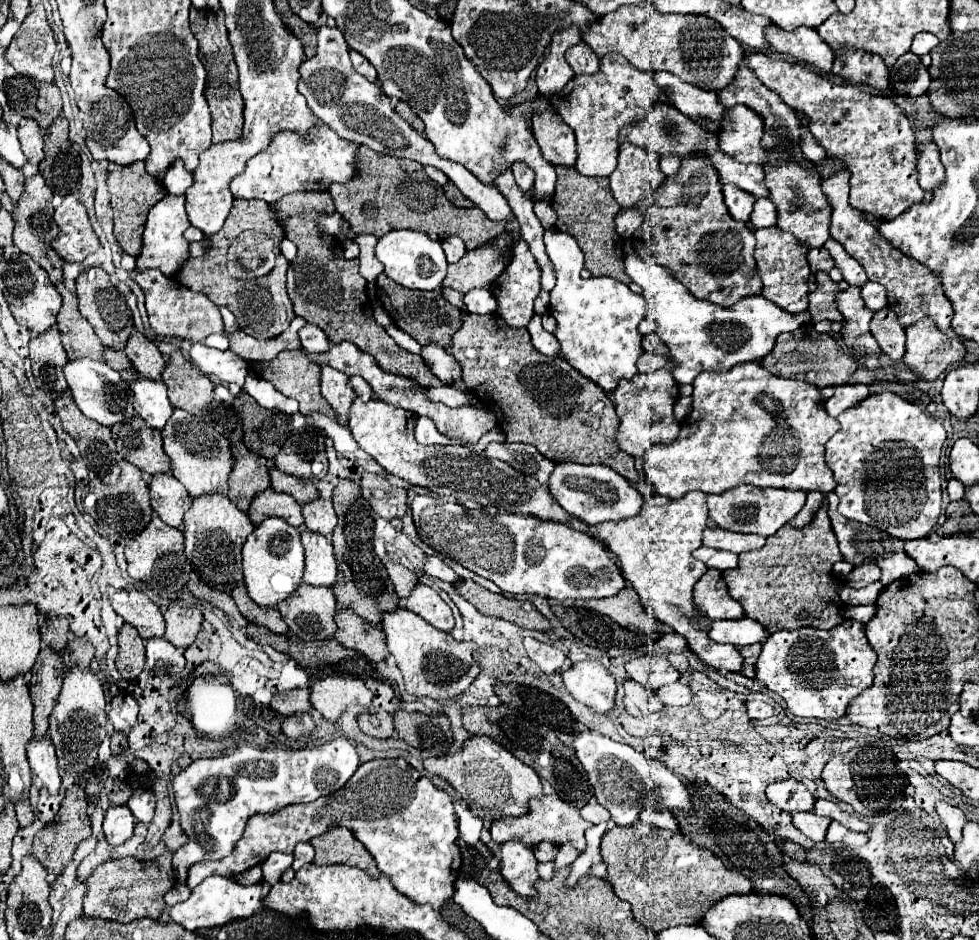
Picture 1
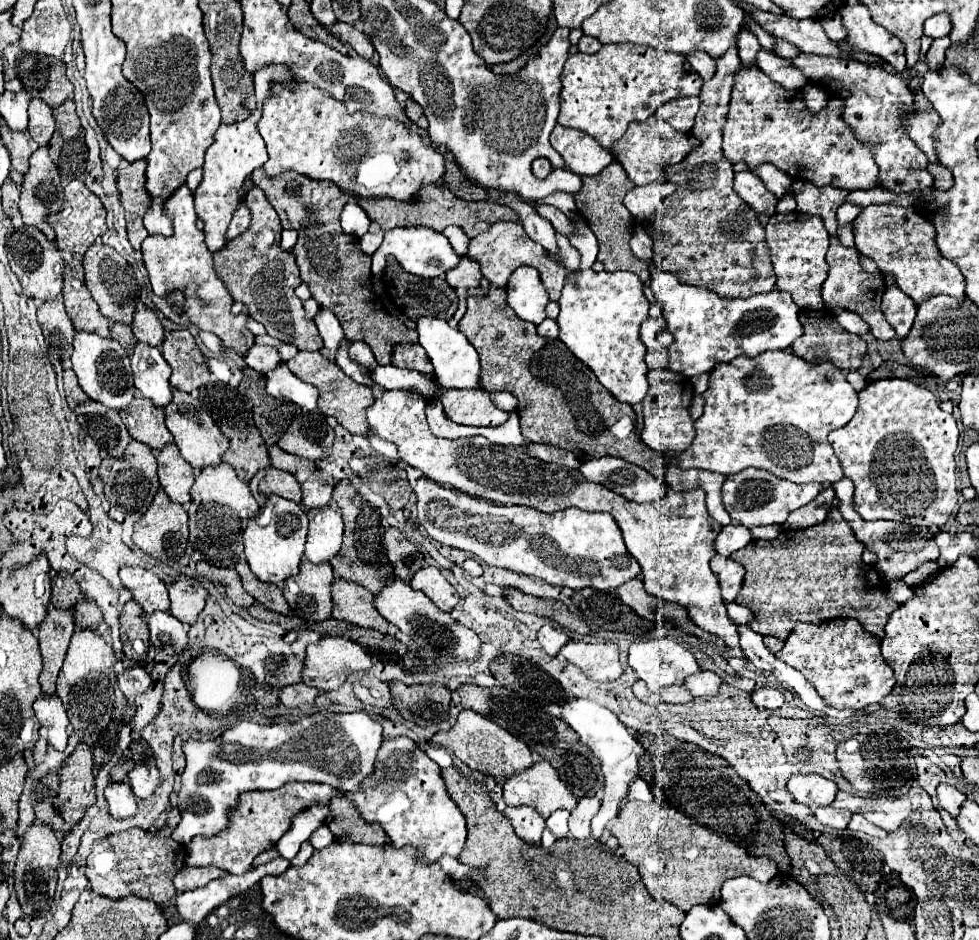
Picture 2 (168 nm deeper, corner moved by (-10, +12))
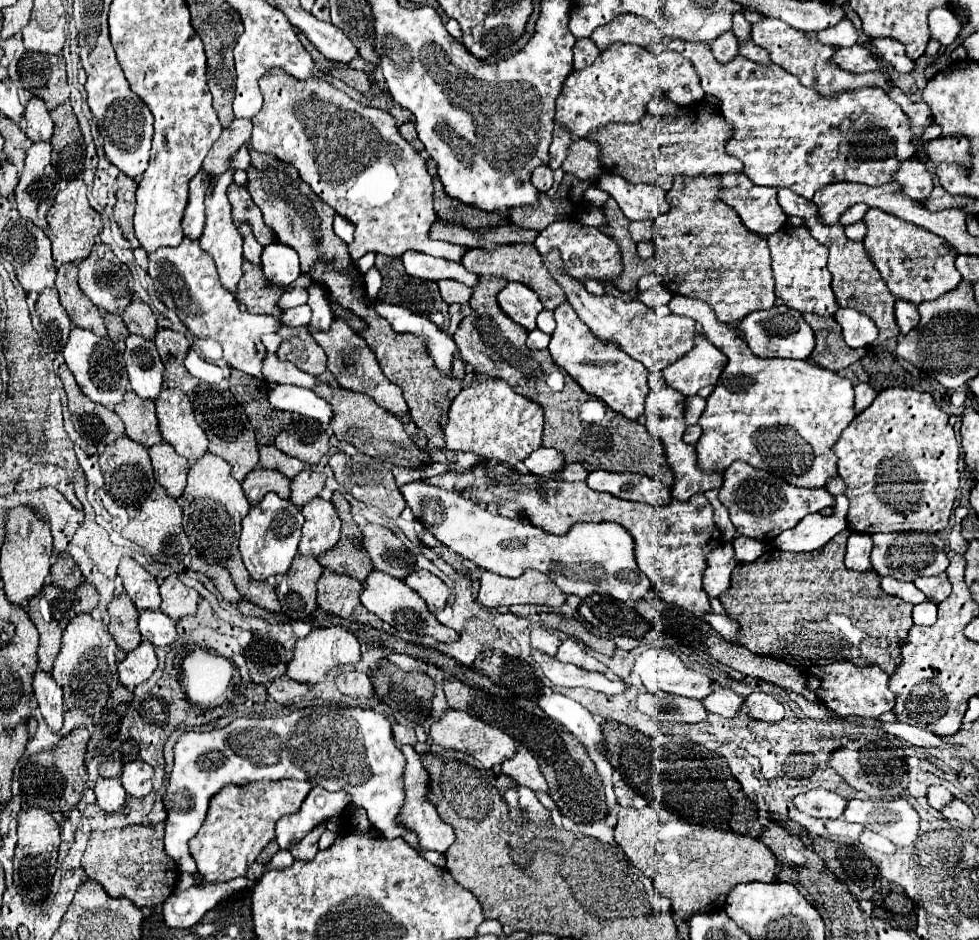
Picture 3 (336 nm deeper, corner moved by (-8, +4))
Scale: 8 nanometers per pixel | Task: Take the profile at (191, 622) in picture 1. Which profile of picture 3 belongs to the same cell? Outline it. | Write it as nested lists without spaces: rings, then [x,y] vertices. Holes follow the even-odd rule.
[[[172,575],[162,581],[160,597],[162,597],[160,611],[166,613],[168,617],[172,617],[174,621],[178,621],[186,615],[194,615],[198,599],[200,599],[196,589],[186,587],[180,579],[176,579]]]

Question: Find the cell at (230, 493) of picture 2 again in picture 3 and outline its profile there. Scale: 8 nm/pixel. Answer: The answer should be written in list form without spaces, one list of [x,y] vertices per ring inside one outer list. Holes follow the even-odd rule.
[[[204,453],[196,459],[188,471],[188,485],[180,497],[180,505],[184,515],[184,531],[192,547],[206,561],[224,565],[226,559],[238,551],[240,521],[250,509],[240,483],[230,475],[230,465],[212,453]]]

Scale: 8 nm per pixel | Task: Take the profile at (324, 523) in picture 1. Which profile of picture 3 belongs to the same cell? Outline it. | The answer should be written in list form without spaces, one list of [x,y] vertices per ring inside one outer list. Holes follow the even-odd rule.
[[[300,471],[290,481],[290,501],[294,501],[294,505],[302,507],[304,503],[314,499],[322,491],[324,481],[326,481],[324,473],[318,473],[318,471]]]

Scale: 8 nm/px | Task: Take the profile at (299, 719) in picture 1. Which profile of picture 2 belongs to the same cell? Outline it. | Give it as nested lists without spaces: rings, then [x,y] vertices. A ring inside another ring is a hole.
[[[298,683],[298,685],[290,685],[290,687],[284,687],[282,693],[280,693],[280,703],[288,709],[296,709],[300,705],[306,705],[306,703],[314,703],[318,697],[318,691],[314,687],[308,687],[304,683]]]

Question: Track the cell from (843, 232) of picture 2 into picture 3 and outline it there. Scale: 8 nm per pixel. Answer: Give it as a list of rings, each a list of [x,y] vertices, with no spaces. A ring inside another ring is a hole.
[[[858,221],[858,223],[854,223],[854,225],[848,225],[848,227],[846,227],[846,237],[848,237],[848,239],[862,241],[862,239],[864,239],[864,235],[866,235],[866,225],[864,225],[864,221]]]

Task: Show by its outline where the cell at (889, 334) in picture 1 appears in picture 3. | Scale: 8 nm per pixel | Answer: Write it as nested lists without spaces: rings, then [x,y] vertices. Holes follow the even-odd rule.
[[[896,301],[896,323],[902,333],[908,333],[920,321],[916,305],[910,301]]]

